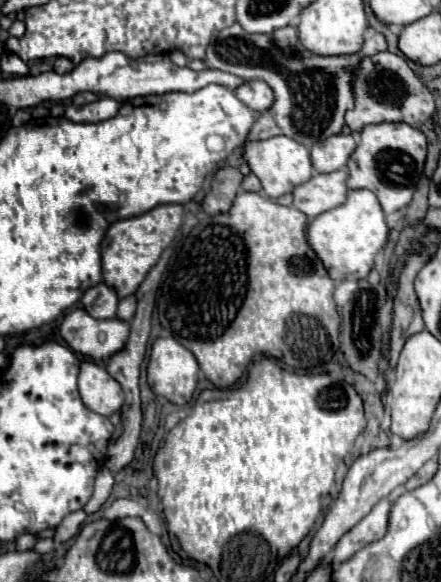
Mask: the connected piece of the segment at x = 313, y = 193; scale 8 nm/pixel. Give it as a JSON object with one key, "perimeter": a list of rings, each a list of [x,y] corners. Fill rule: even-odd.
{"perimeter":[[[347,168],[329,174],[315,174],[309,182],[299,184],[299,188],[295,188],[293,206],[305,212],[307,216],[319,216],[343,204],[349,192],[347,178]]]}

